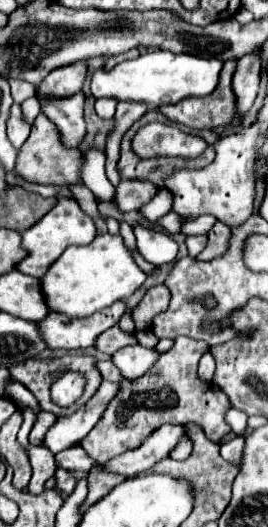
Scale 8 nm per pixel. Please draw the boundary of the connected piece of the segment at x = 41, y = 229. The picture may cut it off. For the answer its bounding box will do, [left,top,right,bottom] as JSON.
[17,196,97,278]

